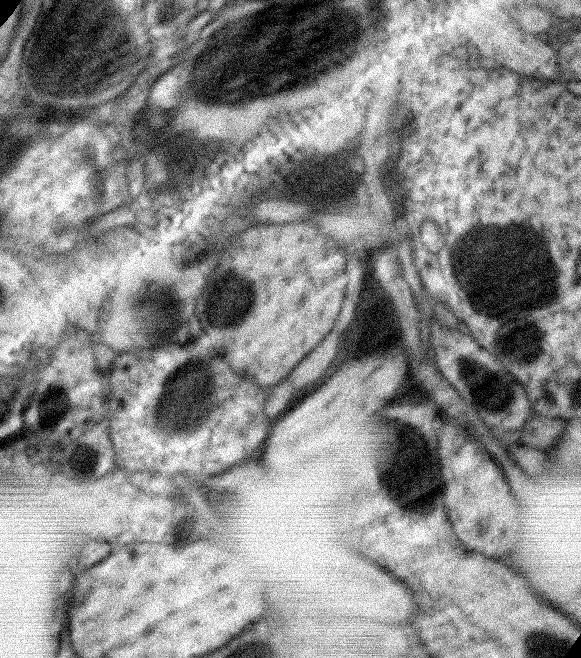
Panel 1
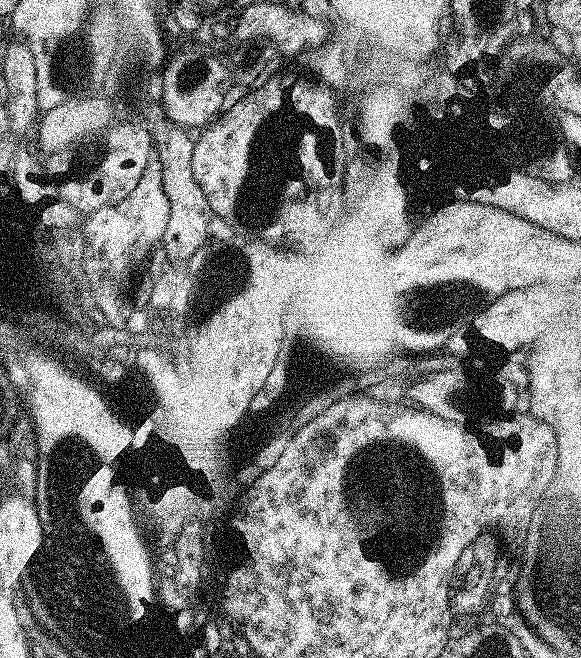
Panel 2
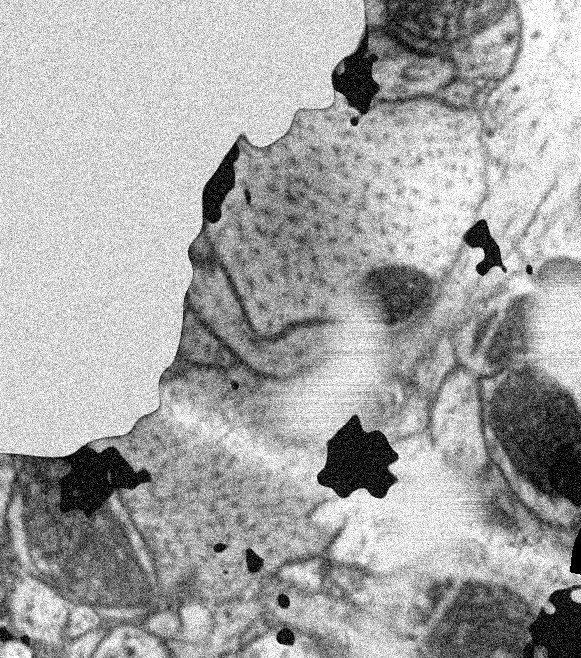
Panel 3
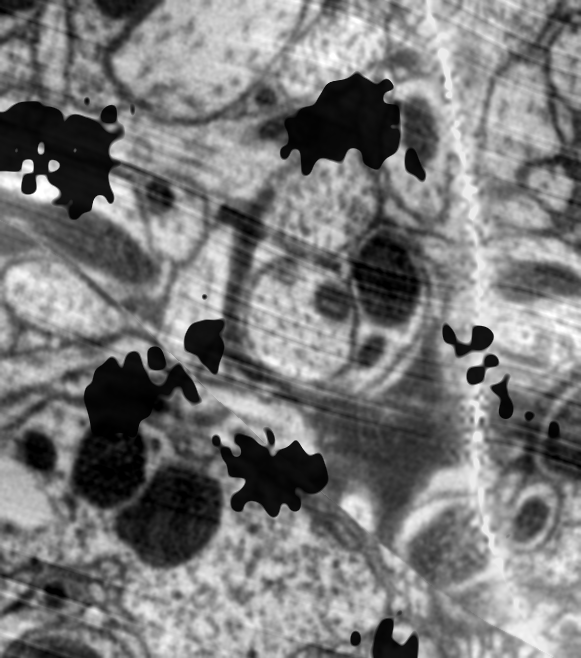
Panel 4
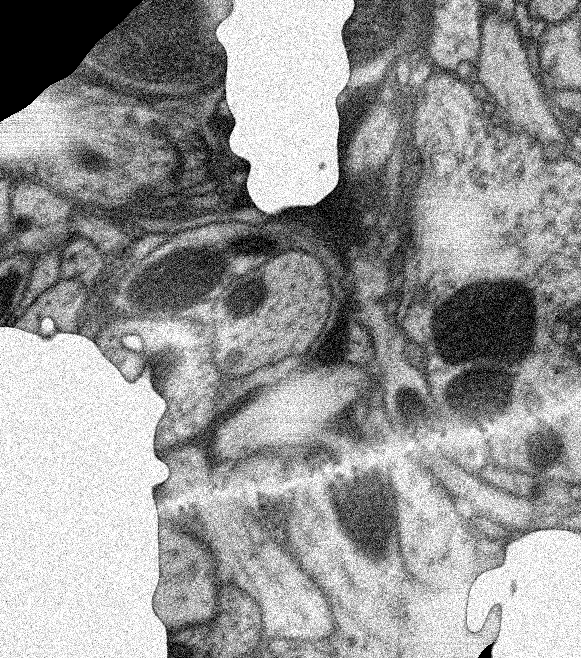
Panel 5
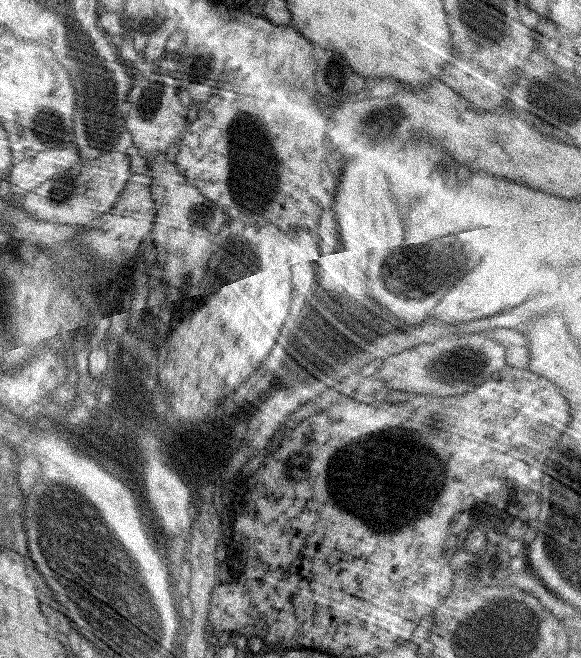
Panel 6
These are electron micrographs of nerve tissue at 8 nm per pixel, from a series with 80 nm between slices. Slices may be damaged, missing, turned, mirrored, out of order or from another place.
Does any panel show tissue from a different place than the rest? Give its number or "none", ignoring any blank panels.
3

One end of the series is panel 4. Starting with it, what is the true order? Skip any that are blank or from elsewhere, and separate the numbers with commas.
4, 5, 1, 6, 2

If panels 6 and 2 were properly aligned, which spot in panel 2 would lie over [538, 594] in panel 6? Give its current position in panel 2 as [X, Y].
[519, 632]

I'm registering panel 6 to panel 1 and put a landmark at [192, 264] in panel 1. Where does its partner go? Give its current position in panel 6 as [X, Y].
[196, 279]

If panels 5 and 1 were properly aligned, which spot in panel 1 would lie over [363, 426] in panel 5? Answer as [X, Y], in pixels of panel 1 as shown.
[427, 395]

